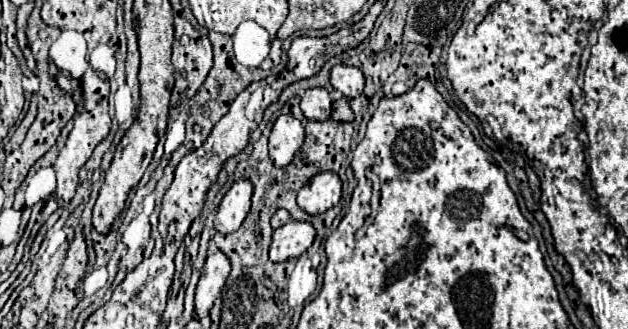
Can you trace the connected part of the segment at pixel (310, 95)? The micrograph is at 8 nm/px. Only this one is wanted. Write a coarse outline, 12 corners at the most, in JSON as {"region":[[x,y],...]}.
{"region":[[310,88],[300,100],[312,120],[328,120],[332,100],[326,88]]}

